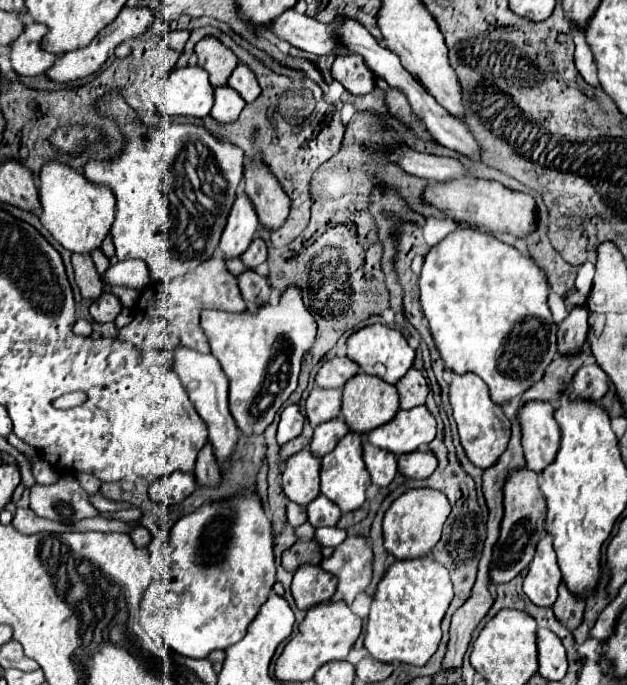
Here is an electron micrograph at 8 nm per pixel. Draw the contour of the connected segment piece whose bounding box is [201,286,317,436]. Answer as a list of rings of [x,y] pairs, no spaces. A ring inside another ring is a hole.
[[[289,286],[277,304],[257,308],[255,314],[227,314],[221,310],[203,310],[201,328],[205,330],[211,354],[219,360],[229,378],[229,410],[245,436],[261,436],[273,422],[275,412],[297,388],[301,360],[315,342],[315,320],[307,314],[301,290]]]

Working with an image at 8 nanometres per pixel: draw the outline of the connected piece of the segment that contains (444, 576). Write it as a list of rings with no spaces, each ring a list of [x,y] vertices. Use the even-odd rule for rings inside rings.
[[[433,554],[395,560],[377,584],[367,618],[365,648],[379,662],[405,662],[423,666],[435,654],[441,640],[441,620],[453,600],[449,570]]]

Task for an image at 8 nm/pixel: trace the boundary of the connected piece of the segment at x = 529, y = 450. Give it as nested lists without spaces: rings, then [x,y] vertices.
[[[529,402],[519,410],[523,418],[523,450],[527,468],[541,474],[559,452],[561,430],[553,418],[555,404],[551,402]]]

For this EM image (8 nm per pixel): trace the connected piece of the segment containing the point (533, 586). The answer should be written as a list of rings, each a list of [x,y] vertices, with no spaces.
[[[545,534],[545,538],[537,544],[535,558],[523,582],[523,592],[535,606],[551,608],[557,600],[559,584],[561,584],[561,570],[555,558],[555,550],[551,546],[551,536]]]

